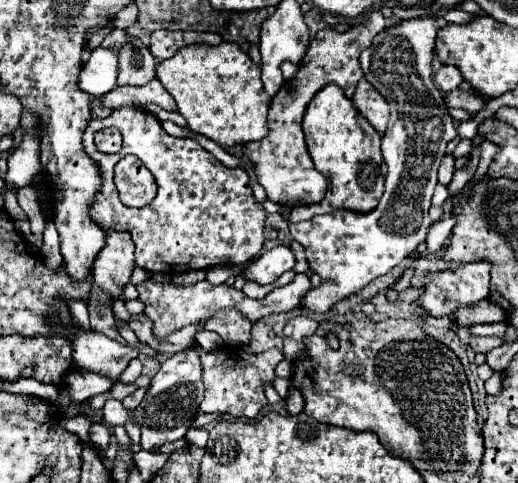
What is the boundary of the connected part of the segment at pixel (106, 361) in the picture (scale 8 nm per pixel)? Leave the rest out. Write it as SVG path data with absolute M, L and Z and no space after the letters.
M83 327L77 335L67 335L67 339L73 343L73 361L79 367L109 377L111 381L117 381L127 363L139 357L139 349L111 341L103 333L85 331Z

